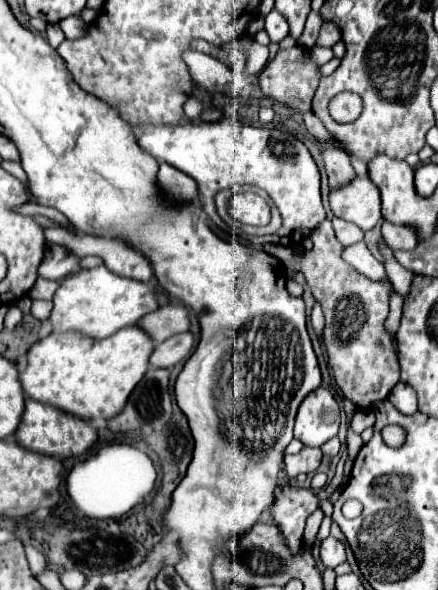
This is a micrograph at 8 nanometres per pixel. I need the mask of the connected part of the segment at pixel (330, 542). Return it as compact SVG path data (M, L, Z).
M328 537L320 545L320 557L322 557L322 563L326 567L336 567L336 565L346 561L346 549L338 539Z

